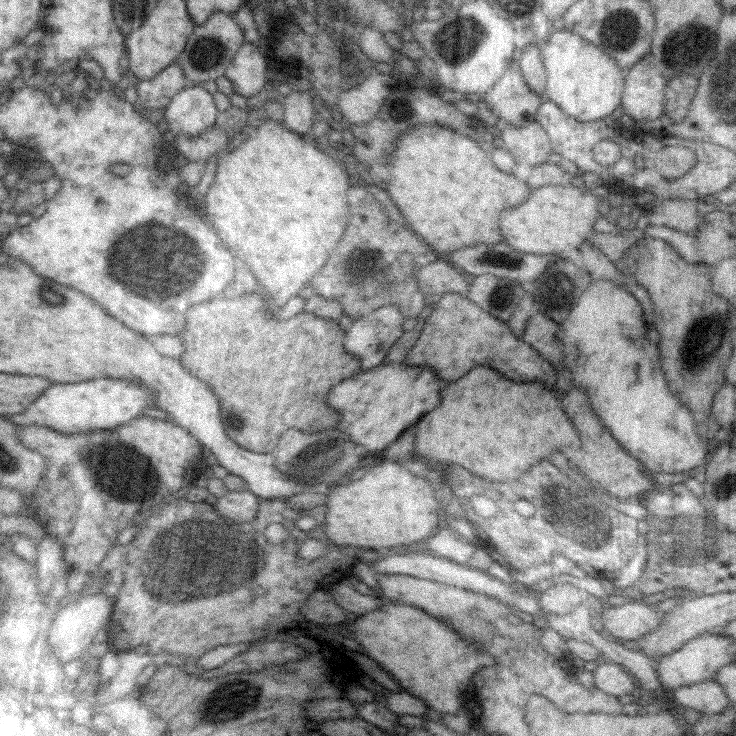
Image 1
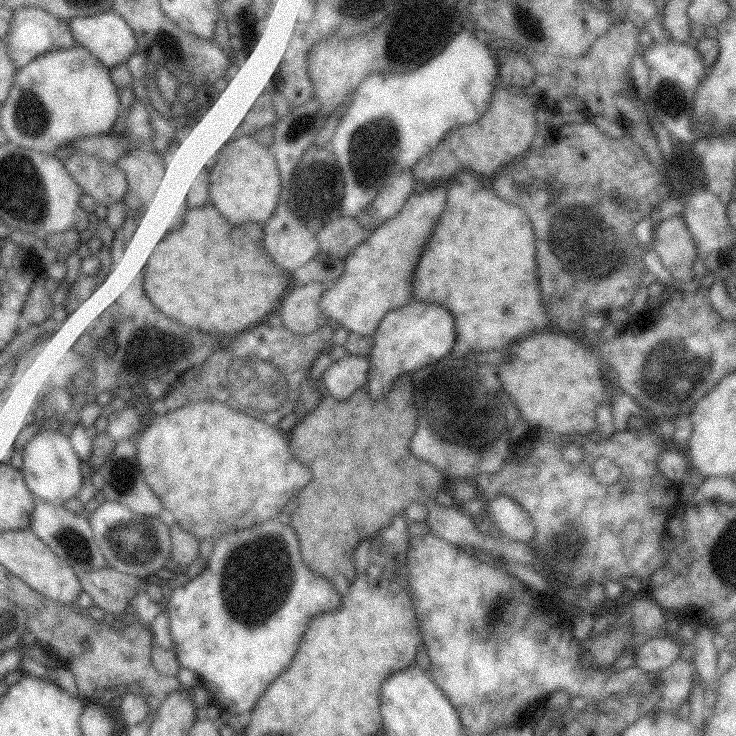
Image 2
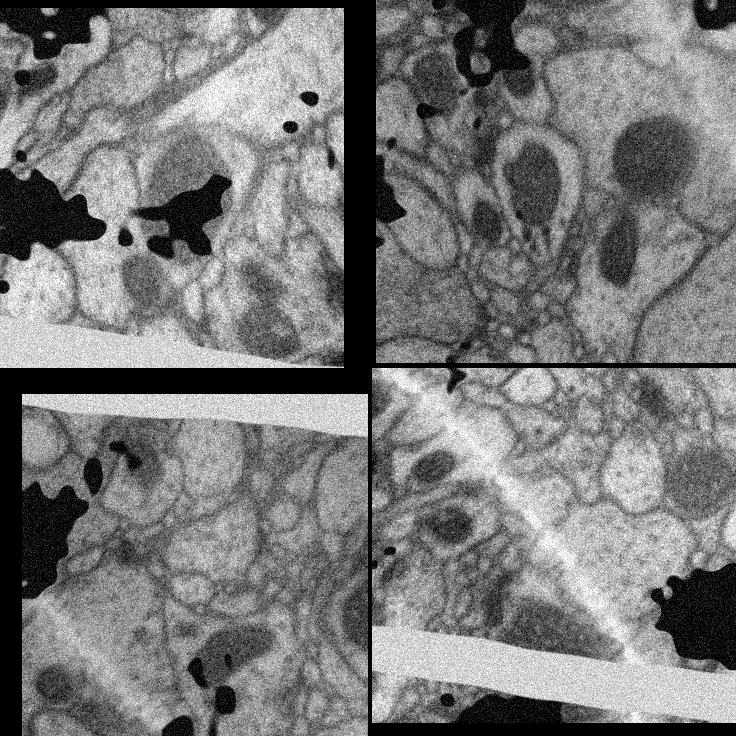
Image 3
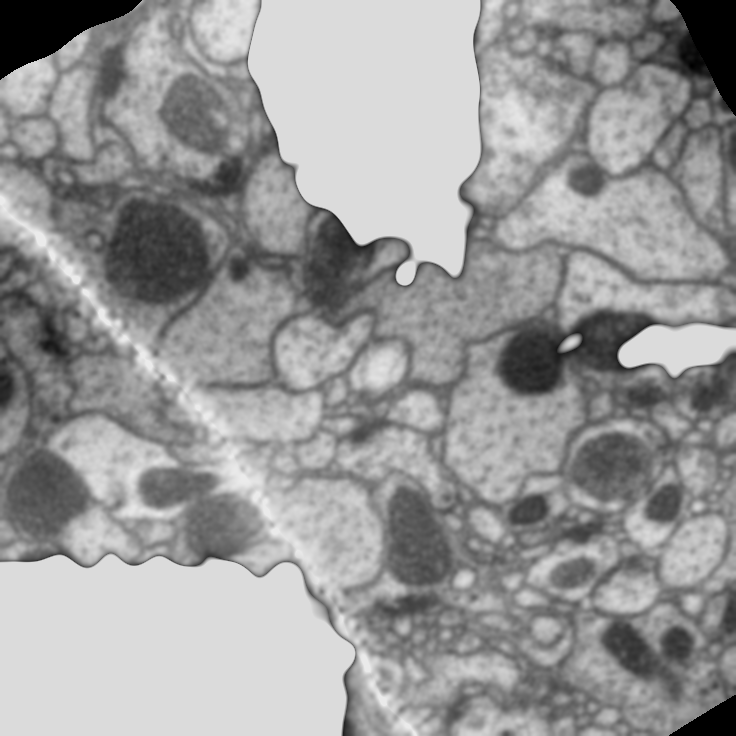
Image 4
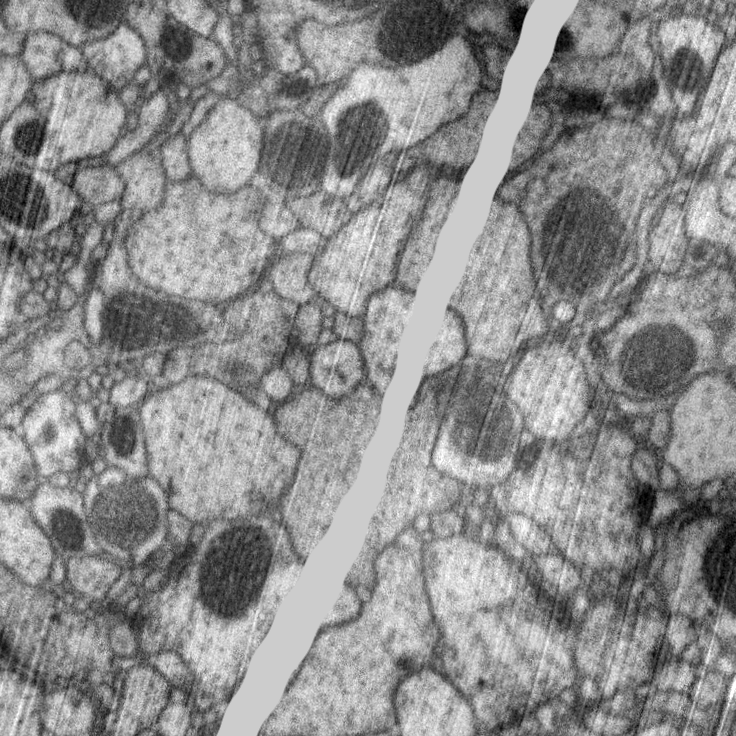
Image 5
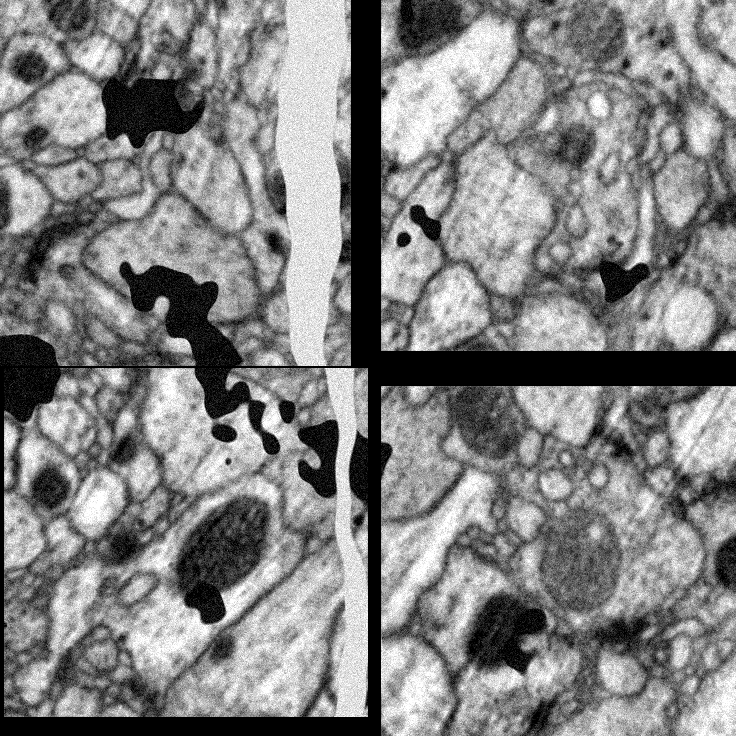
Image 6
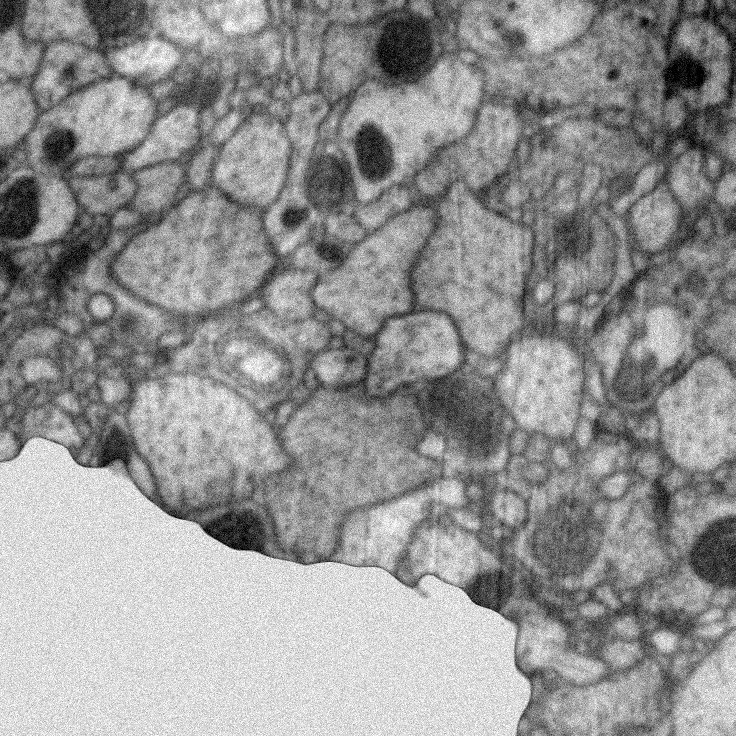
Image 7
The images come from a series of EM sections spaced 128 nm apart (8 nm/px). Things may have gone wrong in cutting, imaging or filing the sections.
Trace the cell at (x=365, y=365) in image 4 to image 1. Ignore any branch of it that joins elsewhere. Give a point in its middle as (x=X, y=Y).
(x=377, y=331)

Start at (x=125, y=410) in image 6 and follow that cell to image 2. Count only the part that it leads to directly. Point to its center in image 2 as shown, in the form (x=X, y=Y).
(x=123, y=485)

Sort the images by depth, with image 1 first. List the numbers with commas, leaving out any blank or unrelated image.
1, 6, 7, 2, 5, 4, 3

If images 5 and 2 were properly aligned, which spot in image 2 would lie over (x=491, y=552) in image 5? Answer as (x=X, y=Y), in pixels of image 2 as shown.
(x=487, y=551)

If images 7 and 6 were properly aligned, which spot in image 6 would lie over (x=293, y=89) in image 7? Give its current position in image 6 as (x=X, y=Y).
(x=225, y=94)

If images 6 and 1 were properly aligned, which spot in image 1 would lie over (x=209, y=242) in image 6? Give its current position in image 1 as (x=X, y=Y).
(x=501, y=221)

